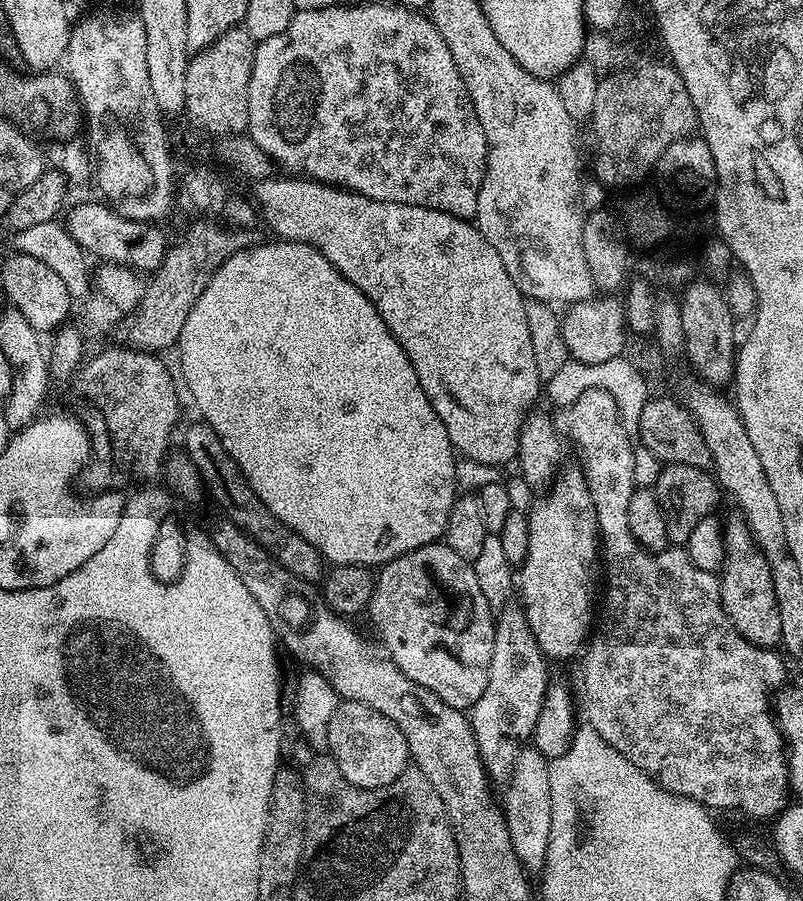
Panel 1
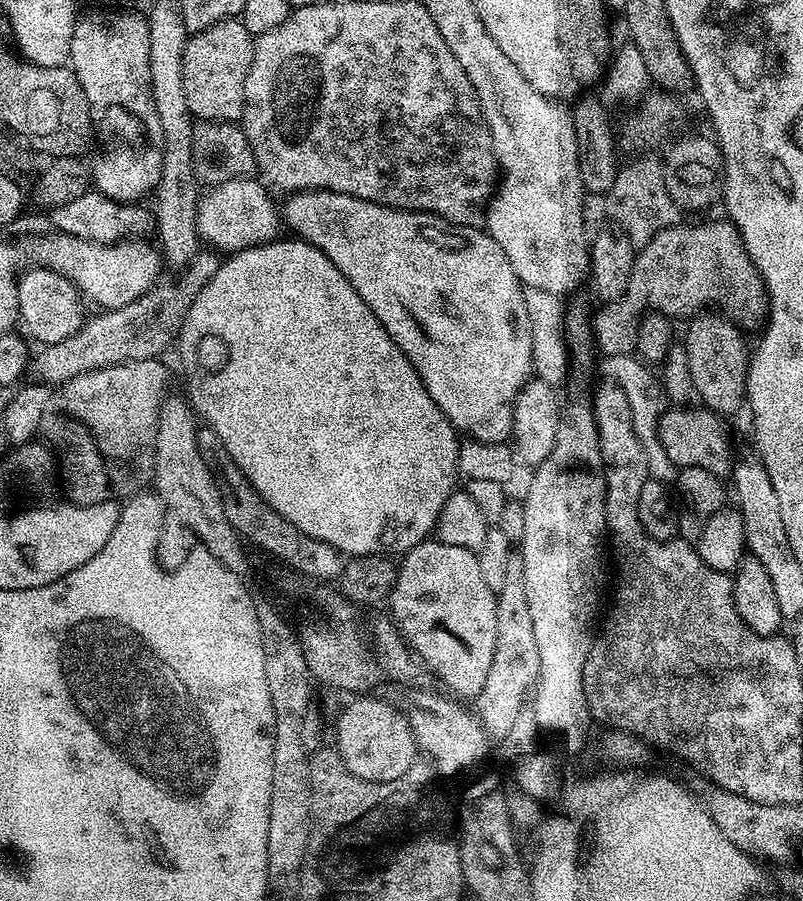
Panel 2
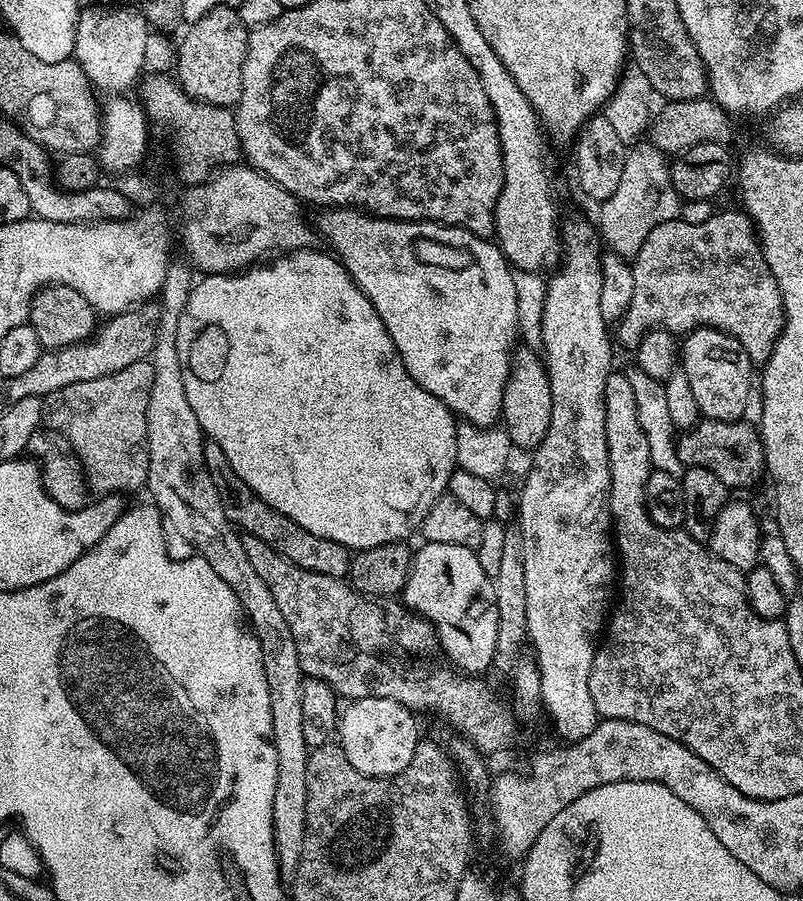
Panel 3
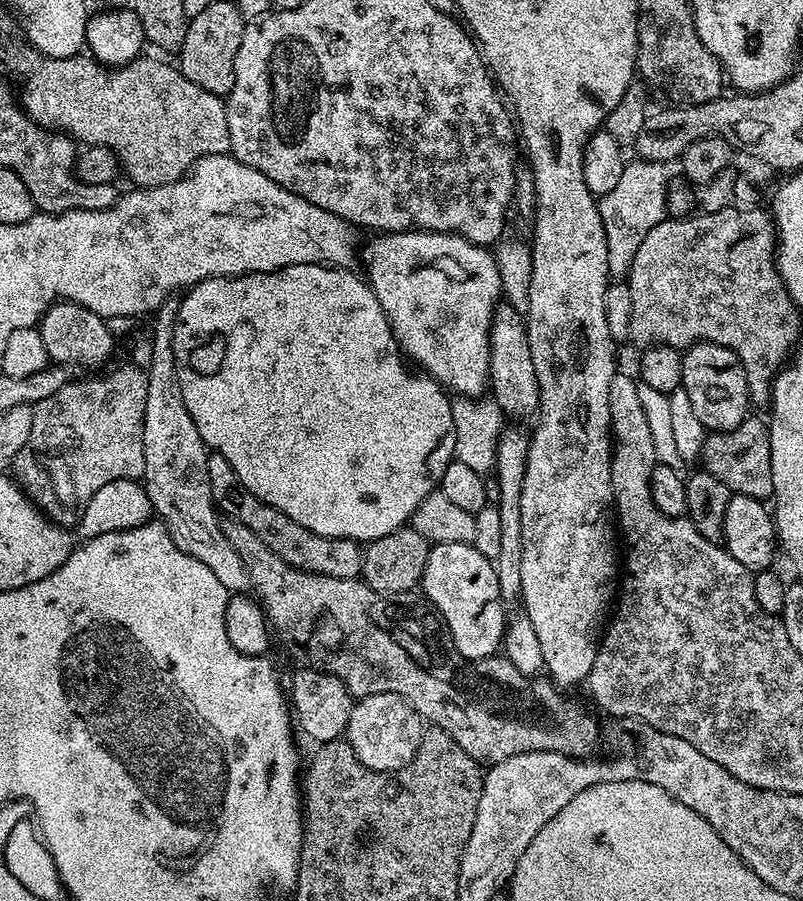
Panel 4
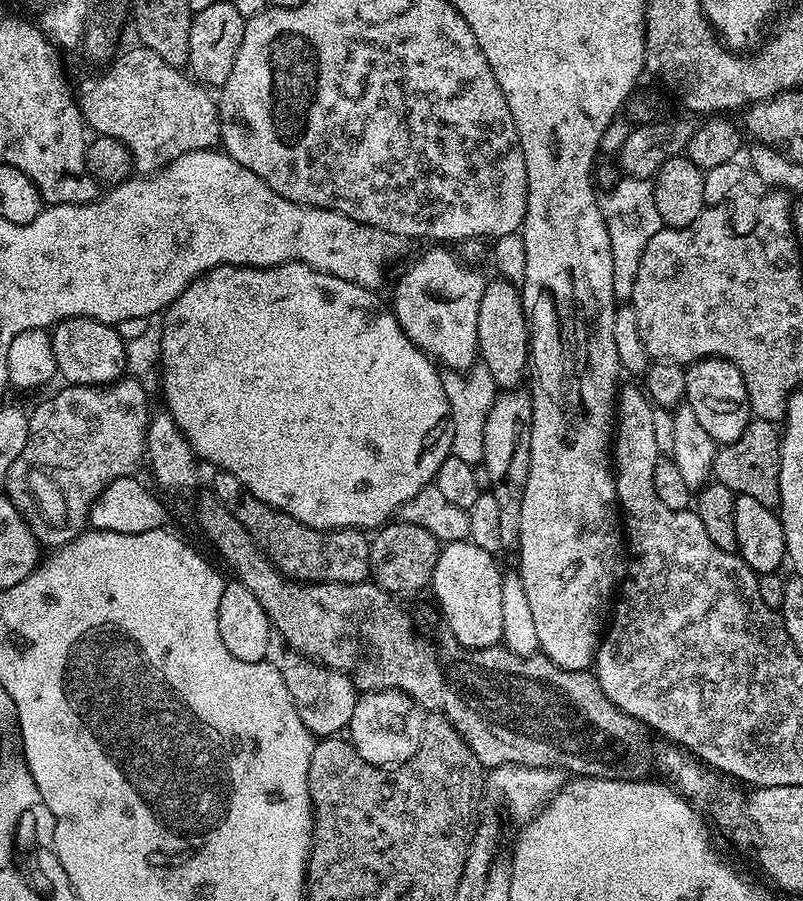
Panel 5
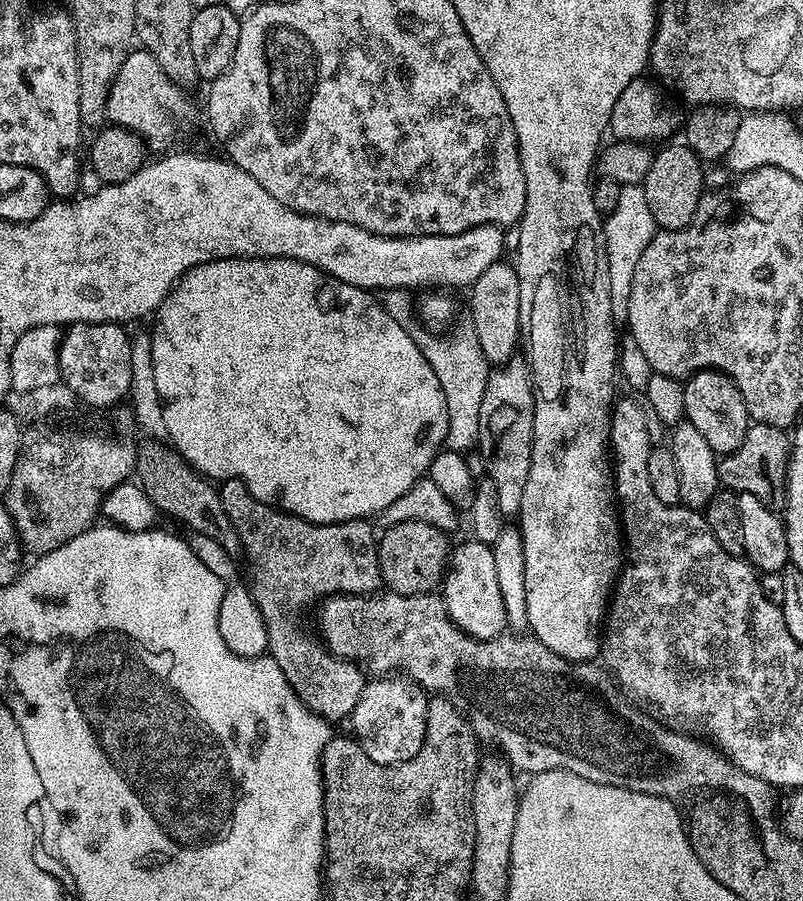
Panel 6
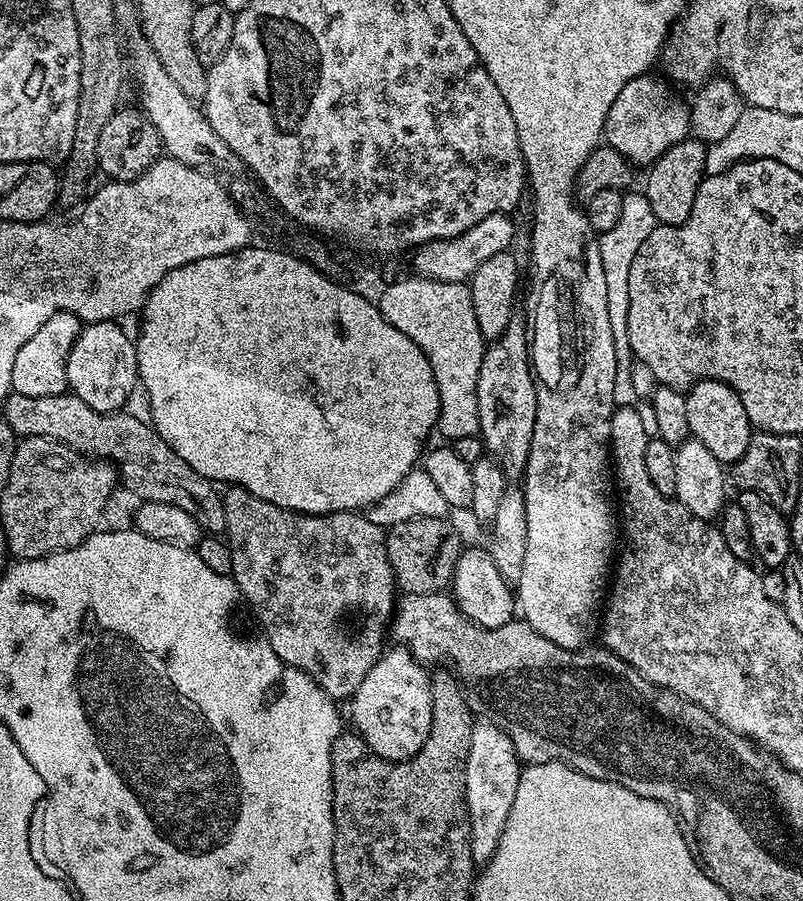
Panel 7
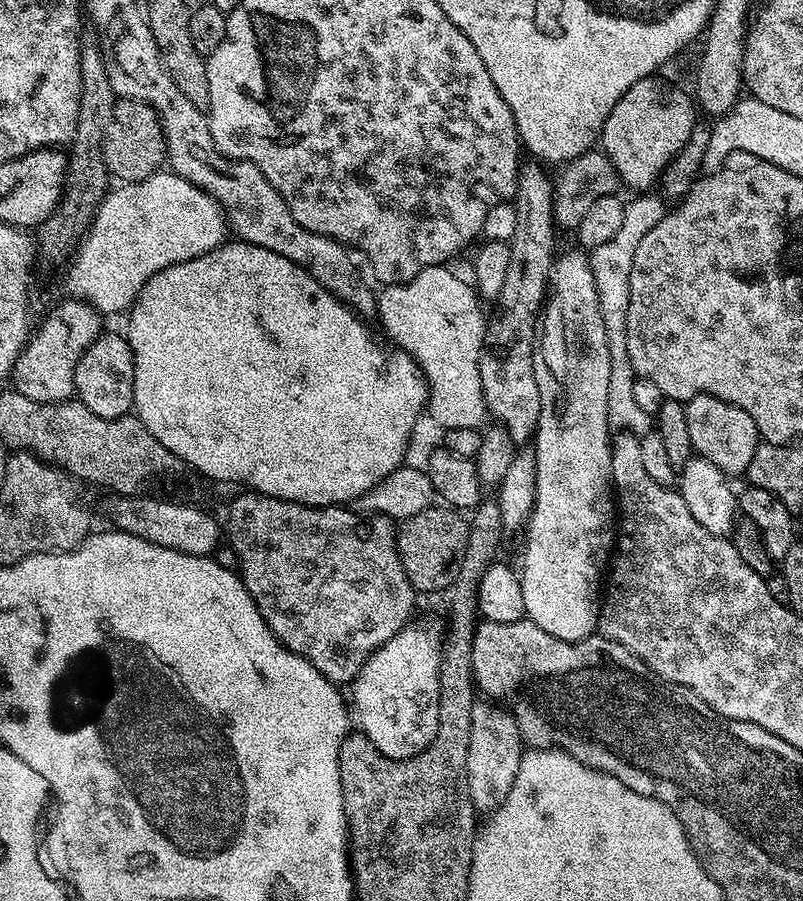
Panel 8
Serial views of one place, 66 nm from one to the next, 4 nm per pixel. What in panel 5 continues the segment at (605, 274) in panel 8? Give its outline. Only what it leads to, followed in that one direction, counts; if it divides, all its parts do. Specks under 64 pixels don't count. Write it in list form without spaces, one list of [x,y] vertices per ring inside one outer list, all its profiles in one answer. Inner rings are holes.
[[[624,176],[617,179],[615,186],[599,197],[602,218],[610,234],[610,254],[614,263],[614,294],[620,302],[631,299],[646,242],[650,242],[650,238],[654,238],[654,234],[658,234],[664,227],[662,218],[658,216],[652,187],[652,180]]]

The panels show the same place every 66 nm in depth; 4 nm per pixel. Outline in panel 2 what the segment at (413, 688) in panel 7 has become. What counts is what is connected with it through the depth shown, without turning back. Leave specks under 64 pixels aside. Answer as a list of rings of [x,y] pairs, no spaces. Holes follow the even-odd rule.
[[[368,694],[349,699],[352,701],[336,720],[334,747],[350,774],[370,782],[394,782],[394,778],[402,778],[417,763],[416,739],[399,707],[372,699],[376,698]]]

